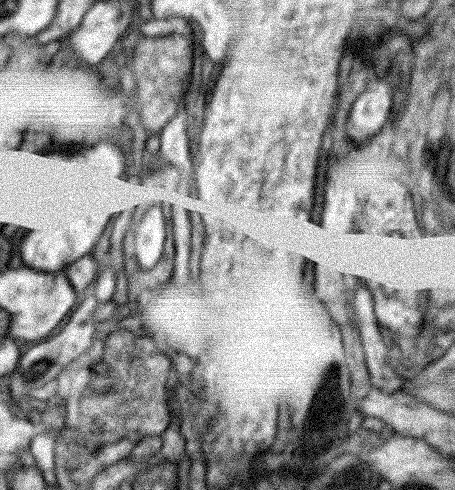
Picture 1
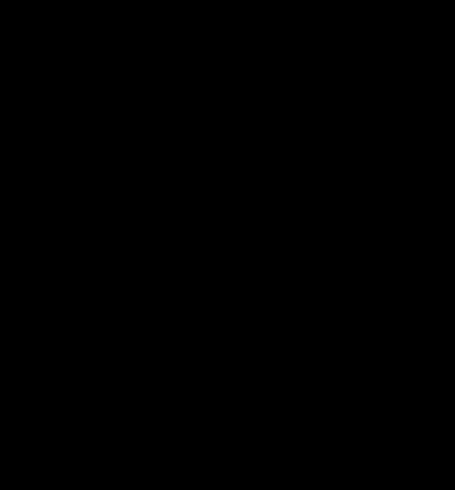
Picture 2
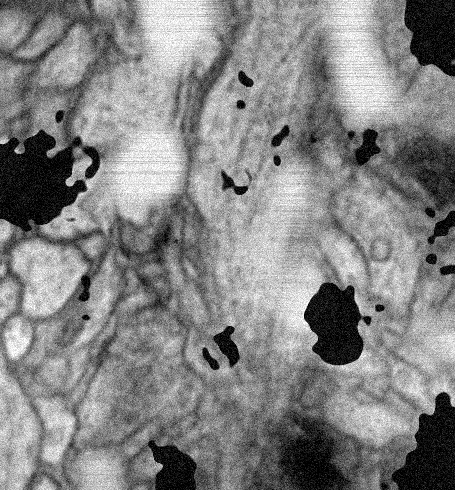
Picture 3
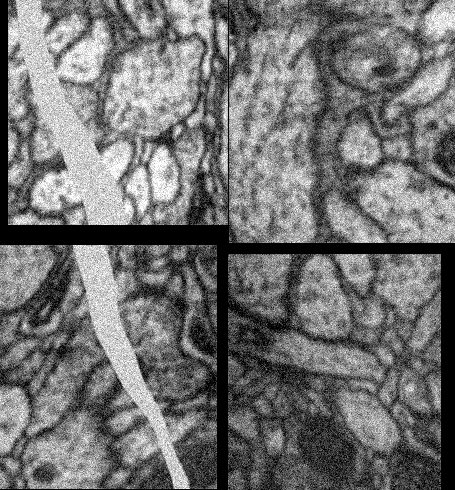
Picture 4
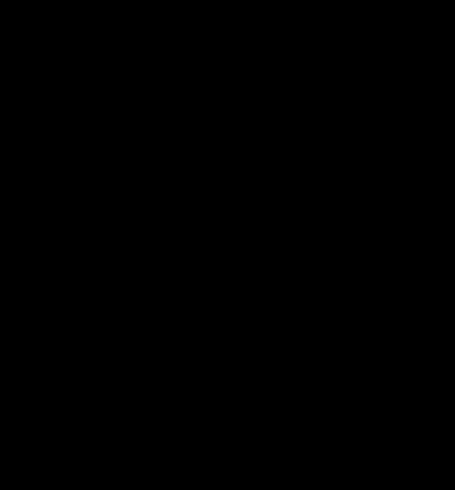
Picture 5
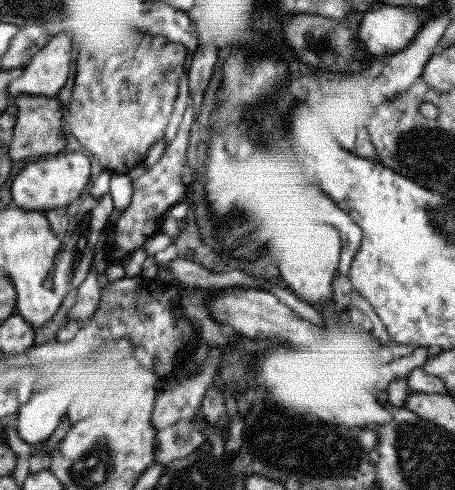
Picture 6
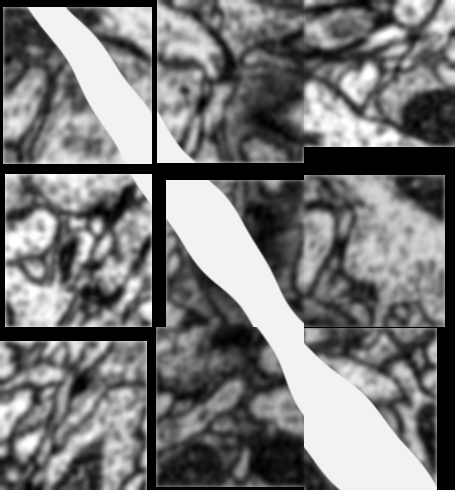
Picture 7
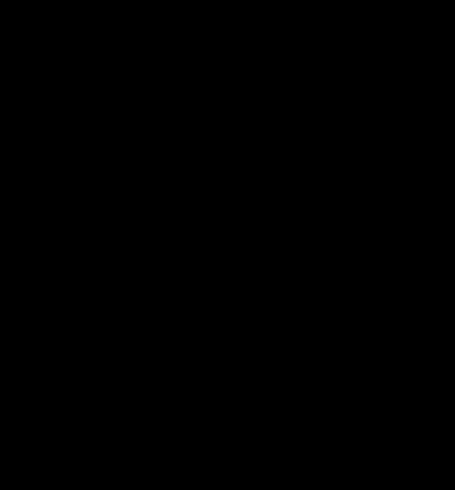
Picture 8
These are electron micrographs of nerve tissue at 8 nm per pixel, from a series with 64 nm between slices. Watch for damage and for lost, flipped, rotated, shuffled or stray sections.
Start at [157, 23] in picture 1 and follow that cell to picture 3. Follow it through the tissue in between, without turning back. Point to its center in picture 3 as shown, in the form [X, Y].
[105, 2]

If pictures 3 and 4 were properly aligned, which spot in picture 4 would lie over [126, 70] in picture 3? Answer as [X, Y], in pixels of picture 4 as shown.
[151, 59]

